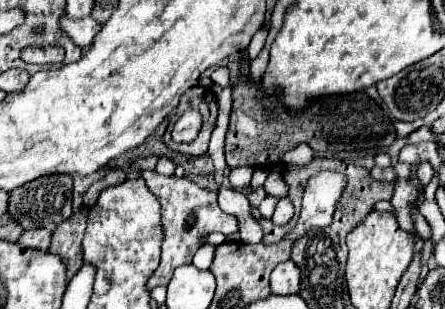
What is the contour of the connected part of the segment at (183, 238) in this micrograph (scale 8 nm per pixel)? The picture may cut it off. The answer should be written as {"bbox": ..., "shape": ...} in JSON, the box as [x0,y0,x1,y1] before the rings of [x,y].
{"bbox":[141,170,238,290],"shape":[[[142,170],[141,178],[146,180],[152,194],[162,204],[162,228],[164,228],[164,244],[162,244],[162,260],[160,266],[154,270],[152,278],[148,280],[148,290],[160,284],[168,284],[172,278],[172,272],[182,264],[192,264],[192,256],[198,250],[198,242],[204,234],[210,232],[222,232],[222,234],[234,234],[238,232],[238,218],[226,214],[220,210],[216,202],[216,192],[200,188],[196,182],[188,178],[176,178],[176,176],[162,176],[156,171]]]}

